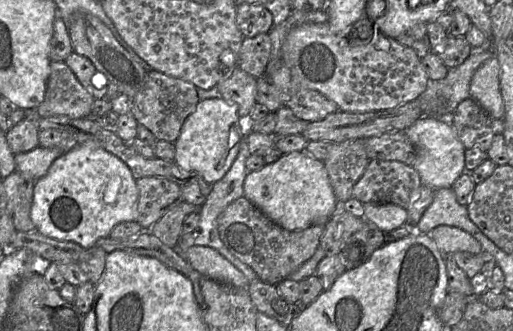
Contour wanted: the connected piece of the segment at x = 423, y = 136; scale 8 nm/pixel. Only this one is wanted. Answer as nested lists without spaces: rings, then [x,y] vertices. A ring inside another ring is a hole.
[[[420,118],[405,130],[405,134],[415,147],[416,159],[413,163],[422,185],[432,189],[451,188],[465,172],[466,149],[447,120]]]

